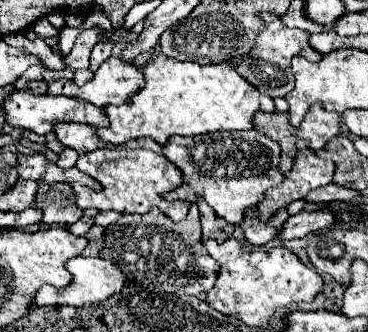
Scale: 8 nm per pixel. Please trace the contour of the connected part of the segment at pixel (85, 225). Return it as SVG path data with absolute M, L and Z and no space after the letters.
M81 217L77 223L71 223L71 225L65 225L65 229L73 235L85 235L89 231L89 227L93 225L93 221L89 217Z

